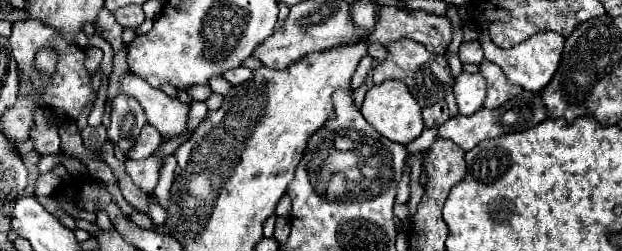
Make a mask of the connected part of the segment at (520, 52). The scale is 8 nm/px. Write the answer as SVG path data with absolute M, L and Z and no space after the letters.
M551 30L537 32L531 38L527 38L525 42L521 42L521 44L509 48L509 50L503 50L503 48L495 46L485 32L479 34L479 40L481 40L483 52L485 52L485 60L497 64L507 74L507 80L511 84L517 84L517 86L521 86L521 88L525 88L529 92L539 92L549 84L555 70L559 68L563 44L565 44L565 38L561 34L557 34L557 32L551 32Z

